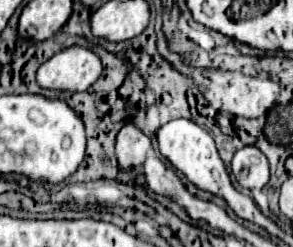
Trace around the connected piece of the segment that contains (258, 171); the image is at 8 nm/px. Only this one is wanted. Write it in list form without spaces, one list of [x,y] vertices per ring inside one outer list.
[[[246,145],[234,153],[232,173],[244,189],[260,189],[270,179],[270,165],[258,147]]]

